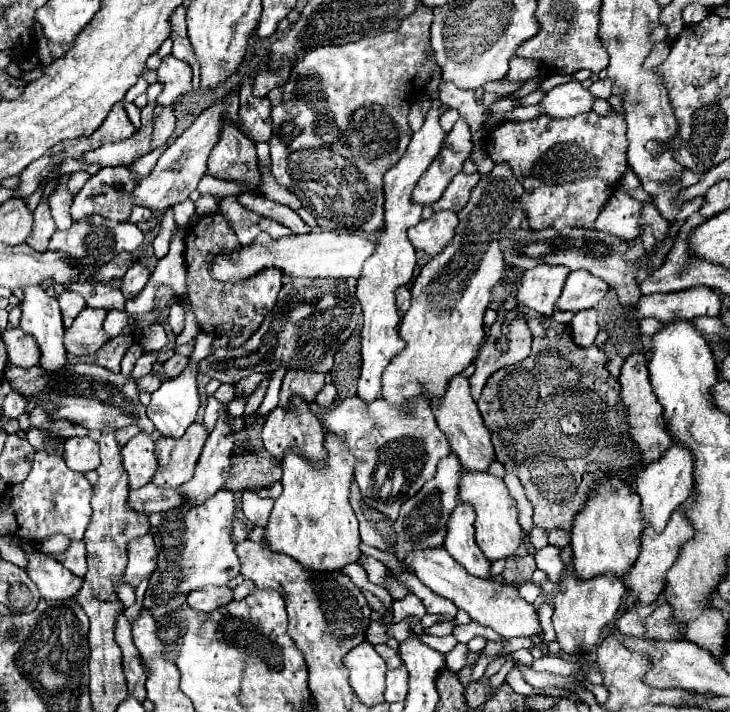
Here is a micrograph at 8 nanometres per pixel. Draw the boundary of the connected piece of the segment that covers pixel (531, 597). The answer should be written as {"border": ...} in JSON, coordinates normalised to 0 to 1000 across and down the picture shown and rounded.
{"border":[[[722,817],[722,819],[718,819],[716,822],[711,822],[708,827],[714,838],[716,838],[716,841],[719,841],[723,847],[727,847],[727,848],[732,847],[732,844],[741,833],[740,823],[730,817]]]}

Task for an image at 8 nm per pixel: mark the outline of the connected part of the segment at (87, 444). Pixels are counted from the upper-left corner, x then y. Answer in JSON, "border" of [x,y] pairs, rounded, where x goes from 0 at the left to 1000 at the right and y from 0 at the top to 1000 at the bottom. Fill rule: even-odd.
{"border":[[[125,614],[89,617],[89,650],[105,664],[119,664],[136,656],[136,625]]]}

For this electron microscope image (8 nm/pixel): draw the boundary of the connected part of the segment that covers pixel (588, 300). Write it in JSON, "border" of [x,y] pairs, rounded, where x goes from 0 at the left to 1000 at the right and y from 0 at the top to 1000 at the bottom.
{"border":[[[782,381],[774,406],[763,423],[763,431],[774,437],[810,434],[829,417],[832,409],[834,400],[807,381]]]}

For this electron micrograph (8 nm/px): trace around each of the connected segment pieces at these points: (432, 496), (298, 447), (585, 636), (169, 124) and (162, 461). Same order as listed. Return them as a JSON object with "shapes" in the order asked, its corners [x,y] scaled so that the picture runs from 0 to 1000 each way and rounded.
{"shapes":[[[[618,633],[615,642],[604,645],[599,653],[599,667],[560,704],[555,704],[549,709],[547,726],[538,735],[538,751],[541,760],[536,765],[544,788],[549,791],[549,796],[555,802],[563,802],[552,785],[558,782],[560,774],[566,771],[593,771],[593,768],[607,768],[607,757],[612,749],[612,729],[618,715],[626,709],[626,687],[629,687],[629,676],[632,676],[632,647],[626,645],[626,639]]],[[[401,563],[401,566],[404,569],[401,569],[399,577],[388,577],[388,574],[379,572],[379,574],[374,574],[363,586],[363,597],[360,597],[360,622],[363,622],[363,631],[379,647],[385,647],[390,642],[393,631],[404,631],[407,636],[412,636],[412,642],[421,642],[423,647],[442,647],[448,642],[448,633],[442,628],[445,605],[440,600],[437,588],[426,577],[426,572],[418,569],[415,563]]],[[[777,799],[766,816],[766,830],[758,838],[758,881],[763,889],[763,900],[768,906],[768,914],[774,917],[790,917],[790,914],[807,914],[818,909],[826,883],[842,869],[853,836],[856,836],[856,822],[845,808],[840,805],[826,805],[812,813],[793,813],[785,799]]],[[[215,147],[212,150],[212,173],[210,173],[210,201],[207,206],[210,209],[218,209],[229,201],[229,195],[234,192],[240,181],[240,159],[234,150],[223,150],[223,147]]],[[[262,597],[248,617],[234,617],[234,619],[229,619],[229,614],[212,617],[212,639],[215,639],[218,656],[215,656],[207,678],[221,681],[226,687],[242,687],[253,676],[259,676],[259,670],[264,670],[267,650],[270,650],[270,642],[275,639],[281,617],[284,617],[284,608],[281,608],[278,597]]]]}

